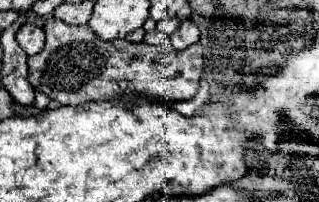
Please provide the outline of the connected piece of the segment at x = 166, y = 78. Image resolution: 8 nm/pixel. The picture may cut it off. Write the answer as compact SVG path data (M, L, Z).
M50 16L44 24L46 46L36 56L28 58L28 80L48 98L78 106L92 100L128 100L132 94L144 94L148 98L172 98L190 100L202 76L202 46L192 44L184 50L174 50L170 42L152 46L146 42L132 44L128 40L106 42L100 40L90 26L70 26Z

